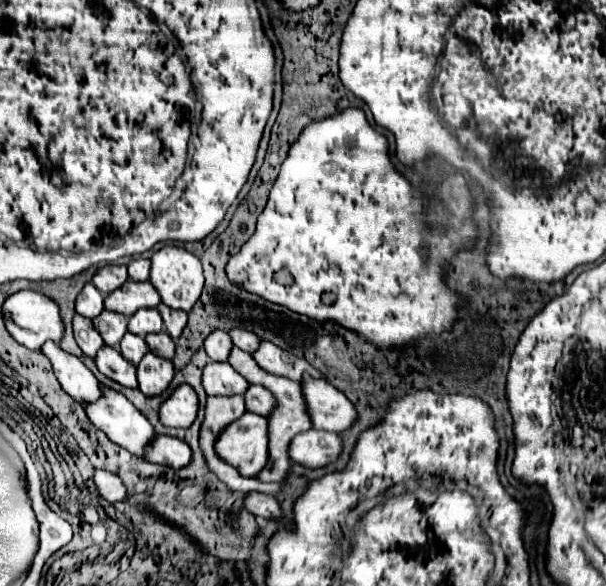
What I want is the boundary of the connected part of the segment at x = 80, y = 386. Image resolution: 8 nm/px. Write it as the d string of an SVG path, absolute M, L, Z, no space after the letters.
M46 341L40 351L50 359L58 383L70 397L76 401L94 401L100 397L98 379L76 355L66 353L54 341Z

